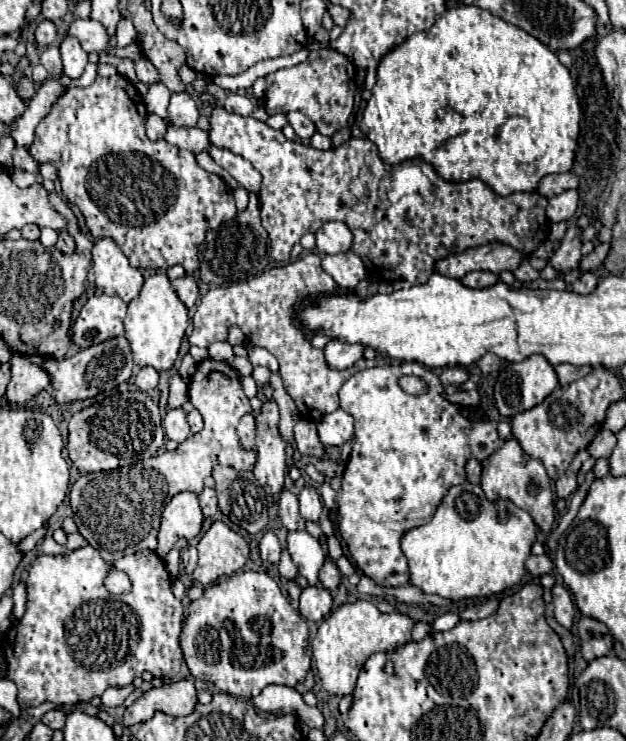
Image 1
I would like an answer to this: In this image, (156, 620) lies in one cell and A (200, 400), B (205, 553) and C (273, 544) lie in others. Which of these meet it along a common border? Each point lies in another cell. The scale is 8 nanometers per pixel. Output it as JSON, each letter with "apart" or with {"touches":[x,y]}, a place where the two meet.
{"A":{"touches":[119,557]},"B":"apart","C":"apart"}

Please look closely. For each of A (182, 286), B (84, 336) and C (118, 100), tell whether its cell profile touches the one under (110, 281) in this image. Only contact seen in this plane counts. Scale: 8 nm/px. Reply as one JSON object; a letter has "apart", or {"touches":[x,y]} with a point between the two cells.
{"A":"apart","B":{"touches":[117,296]},"C":{"touches":[121,251]}}

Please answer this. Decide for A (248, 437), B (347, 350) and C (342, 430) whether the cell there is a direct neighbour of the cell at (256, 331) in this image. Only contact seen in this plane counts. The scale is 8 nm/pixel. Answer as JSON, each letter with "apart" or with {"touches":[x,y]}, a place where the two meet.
{"A":"apart","B":{"touches":[337,369]},"C":{"touches":[326,413]}}

